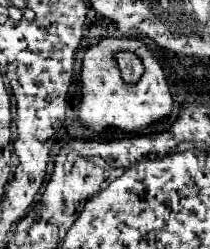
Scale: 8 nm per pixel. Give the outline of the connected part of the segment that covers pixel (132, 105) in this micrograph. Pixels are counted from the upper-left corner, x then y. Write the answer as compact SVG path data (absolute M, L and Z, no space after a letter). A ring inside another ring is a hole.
M135 37L103 39L95 47L87 49L83 57L83 67L81 67L81 87L83 87L83 95L77 107L77 119L83 127L91 129L93 135L103 135L109 125L125 133L139 133L151 127L153 123L169 119L173 113L173 97L171 97L165 73L159 61L145 47L145 43ZM119 51L131 51L143 61L145 73L139 83L125 85L121 79L121 73L107 73L107 71L119 71L115 61L115 53Z

